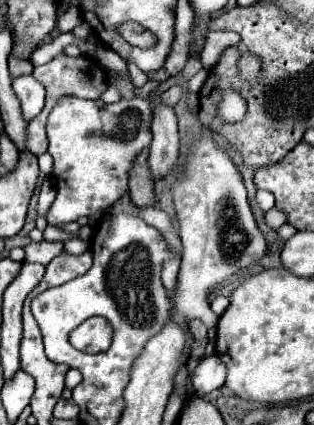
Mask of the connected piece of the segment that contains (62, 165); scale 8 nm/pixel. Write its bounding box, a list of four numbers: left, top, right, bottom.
[46,97,152,225]

